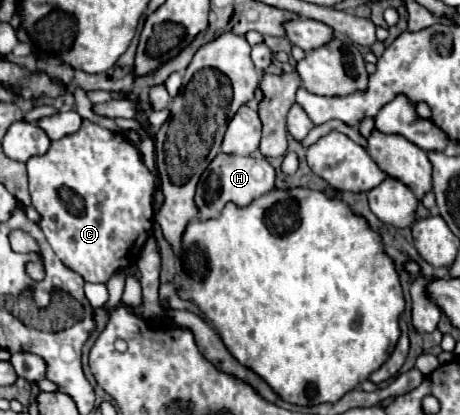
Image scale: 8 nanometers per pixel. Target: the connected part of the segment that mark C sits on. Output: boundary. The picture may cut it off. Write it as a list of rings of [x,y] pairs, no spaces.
[[[83,120],[77,132],[51,142],[43,156],[29,158],[27,174],[33,206],[41,214],[39,226],[65,266],[79,272],[85,282],[105,284],[111,274],[133,264],[151,234],[155,184],[153,174],[141,162],[139,150],[127,140],[125,134],[111,132],[95,122]]]

